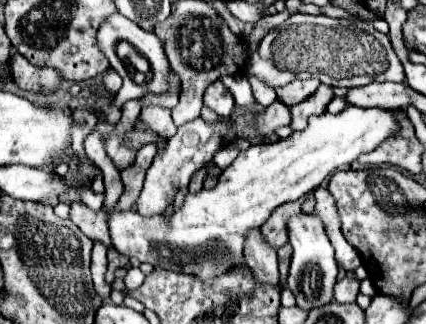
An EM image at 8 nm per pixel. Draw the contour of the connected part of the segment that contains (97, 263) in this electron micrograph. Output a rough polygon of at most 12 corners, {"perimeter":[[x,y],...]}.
{"perimeter":[[95,242],[91,274],[95,290],[109,300],[111,286],[105,282],[107,246]]}

